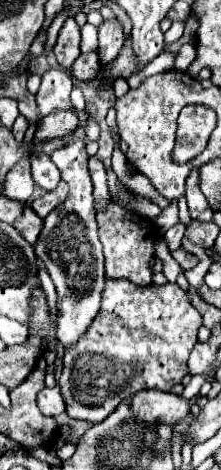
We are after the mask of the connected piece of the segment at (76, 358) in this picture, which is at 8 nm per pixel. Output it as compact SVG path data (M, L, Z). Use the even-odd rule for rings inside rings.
M106 278L106 288L102 290L102 306L98 316L90 322L90 328L74 348L64 350L62 372L58 376L58 386L62 390L66 412L70 418L86 422L102 422L114 408L136 394L138 390L162 390L168 392L176 382L188 374L188 356L196 344L198 328L202 326L202 316L190 304L188 294L178 284L162 286L136 286L130 280Z

